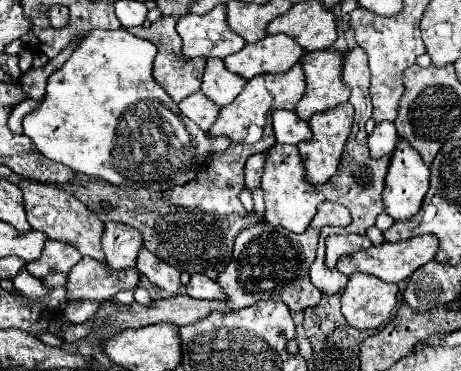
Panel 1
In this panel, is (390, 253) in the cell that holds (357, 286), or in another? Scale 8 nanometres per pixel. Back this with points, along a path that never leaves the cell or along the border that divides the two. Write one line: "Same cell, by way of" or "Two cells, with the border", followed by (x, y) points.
Two cells, with the border (348, 277), (356, 273), (365, 273), (377, 276), (377, 278), (380, 278), (381, 280), (384, 280), (388, 283), (397, 283)

